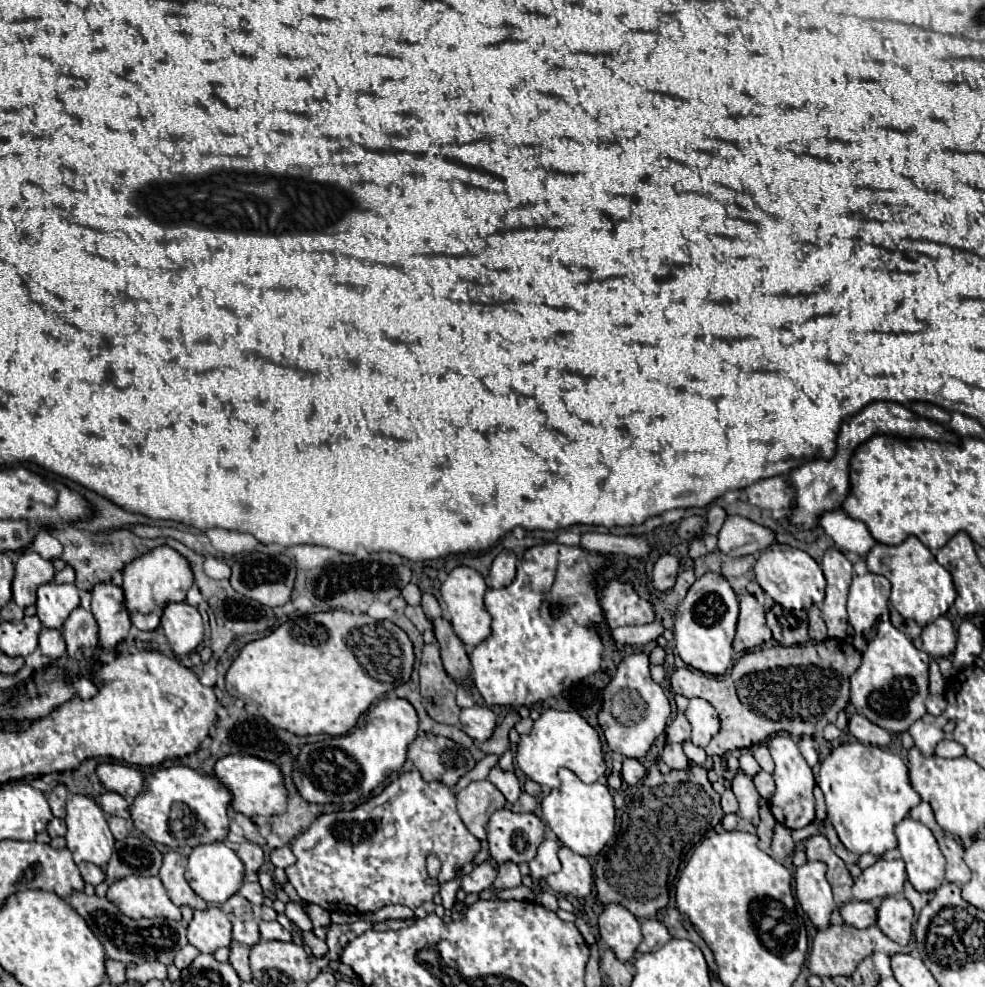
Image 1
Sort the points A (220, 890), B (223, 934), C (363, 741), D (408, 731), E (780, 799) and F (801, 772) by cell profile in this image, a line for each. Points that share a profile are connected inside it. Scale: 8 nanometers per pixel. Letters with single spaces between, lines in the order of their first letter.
A
B
C D
E F

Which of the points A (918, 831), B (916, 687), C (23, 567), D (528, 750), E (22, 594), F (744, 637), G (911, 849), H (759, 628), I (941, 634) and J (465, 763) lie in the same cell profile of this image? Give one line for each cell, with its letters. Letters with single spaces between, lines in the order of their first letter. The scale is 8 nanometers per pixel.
A G
B
C E
D
F H
I
J

